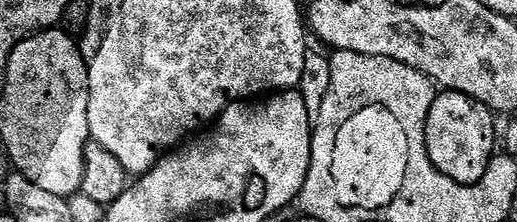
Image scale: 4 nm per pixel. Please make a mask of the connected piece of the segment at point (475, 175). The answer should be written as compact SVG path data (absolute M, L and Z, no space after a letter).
M439 92L434 98L426 123L430 162L444 176L450 176L458 184L472 185L484 179L489 163L496 154L494 120L495 114L484 103L463 93Z

